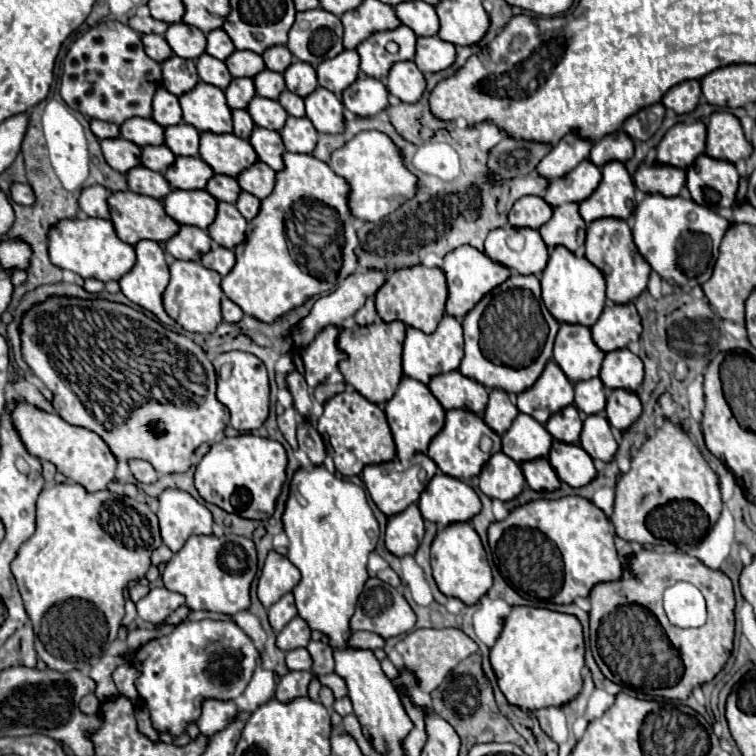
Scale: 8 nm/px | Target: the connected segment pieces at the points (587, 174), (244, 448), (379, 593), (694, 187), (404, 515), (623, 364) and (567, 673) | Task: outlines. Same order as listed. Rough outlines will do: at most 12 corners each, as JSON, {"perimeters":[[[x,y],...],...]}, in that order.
{"perimeters":[[[588,160],[550,182],[552,208],[580,204],[598,188],[602,172]],[[224,438],[196,466],[198,494],[266,520],[286,482],[280,442]],[[378,578],[366,582],[352,630],[382,638],[416,624],[406,598]],[[706,154],[686,170],[692,200],[734,208],[734,164]],[[416,504],[392,516],[386,548],[412,556],[424,536],[424,518]],[[628,348],[608,352],[600,380],[638,392],[644,364]],[[514,606],[490,650],[510,704],[536,712],[582,690],[576,616]]]}

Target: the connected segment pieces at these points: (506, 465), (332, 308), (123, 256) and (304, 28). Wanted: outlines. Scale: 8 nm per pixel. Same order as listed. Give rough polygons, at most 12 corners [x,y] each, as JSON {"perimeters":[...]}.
{"perimeters":[[[490,456],[480,476],[488,498],[510,502],[524,490],[520,464]],[[358,270],[320,296],[292,334],[308,344],[324,326],[342,326],[378,292],[386,272]],[[62,220],[50,260],[82,278],[120,280],[136,252],[110,220]],[[298,12],[286,48],[318,66],[344,52],[342,20]]]}

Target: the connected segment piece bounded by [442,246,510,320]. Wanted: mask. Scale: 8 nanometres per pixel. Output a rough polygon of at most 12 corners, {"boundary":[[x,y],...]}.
{"boundary":[[472,246],[444,256],[446,314],[462,320],[506,266]]}

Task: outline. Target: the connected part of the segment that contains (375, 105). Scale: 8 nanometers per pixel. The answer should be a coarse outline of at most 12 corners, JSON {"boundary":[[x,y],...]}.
{"boundary":[[358,78],[342,102],[358,116],[388,108],[382,80]]}

